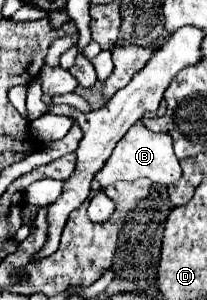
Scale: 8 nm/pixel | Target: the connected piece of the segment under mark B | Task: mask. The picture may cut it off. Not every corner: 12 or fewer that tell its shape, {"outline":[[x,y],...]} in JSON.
{"outline":[[135,122],[95,174],[101,186],[149,178],[173,184],[181,166],[169,134]]}

